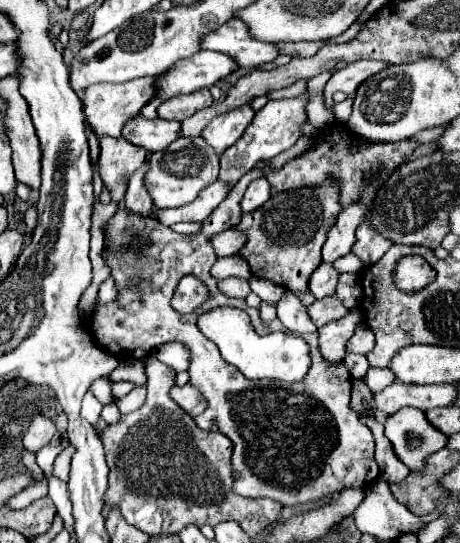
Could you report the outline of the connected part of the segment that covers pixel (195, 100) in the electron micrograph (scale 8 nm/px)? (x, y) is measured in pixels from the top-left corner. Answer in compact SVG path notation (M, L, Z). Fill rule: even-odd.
M208 88L196 90L192 94L186 96L176 96L176 98L168 98L158 106L158 116L160 118L170 118L170 120L184 120L190 118L194 112L204 110L212 106L212 96L208 92Z

